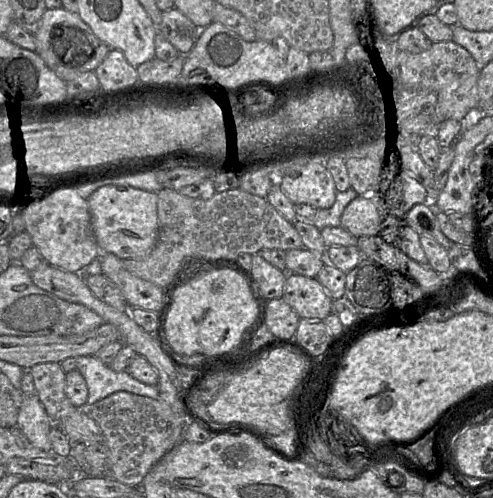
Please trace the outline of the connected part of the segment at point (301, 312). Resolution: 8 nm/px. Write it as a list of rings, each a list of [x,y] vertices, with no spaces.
[[[287,274],[282,299],[300,319],[325,320],[333,300],[316,278]]]

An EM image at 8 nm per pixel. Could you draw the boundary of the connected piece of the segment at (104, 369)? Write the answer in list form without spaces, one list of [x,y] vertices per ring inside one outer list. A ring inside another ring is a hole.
[[[96,356],[76,357],[76,369],[84,377],[88,388],[86,407],[118,391],[157,399],[157,385],[147,385],[133,378],[127,371],[116,372]]]

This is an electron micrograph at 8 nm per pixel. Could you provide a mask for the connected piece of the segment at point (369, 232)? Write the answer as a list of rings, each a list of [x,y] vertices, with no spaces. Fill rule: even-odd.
[[[358,196],[345,207],[340,227],[356,238],[376,236],[386,215],[387,209],[381,196]]]

